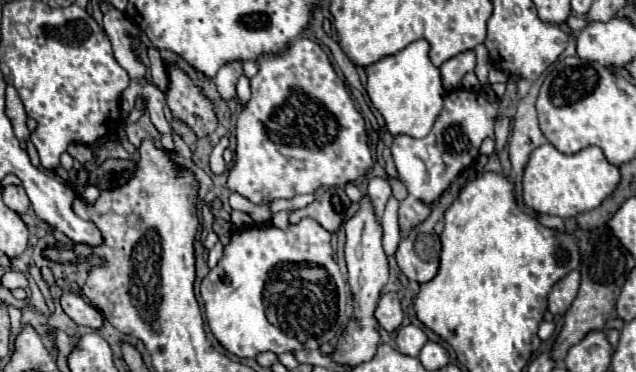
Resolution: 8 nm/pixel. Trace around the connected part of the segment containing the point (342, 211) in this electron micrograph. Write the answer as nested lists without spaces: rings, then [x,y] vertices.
[[[340,188],[326,190],[310,206],[290,212],[290,224],[298,224],[302,218],[312,218],[320,226],[324,226],[324,230],[336,232],[342,226],[350,204],[352,202],[344,194],[344,190],[340,190]]]

